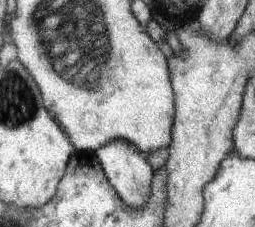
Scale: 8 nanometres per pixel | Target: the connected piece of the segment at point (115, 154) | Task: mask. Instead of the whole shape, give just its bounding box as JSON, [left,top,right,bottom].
[94,140,154,210]

